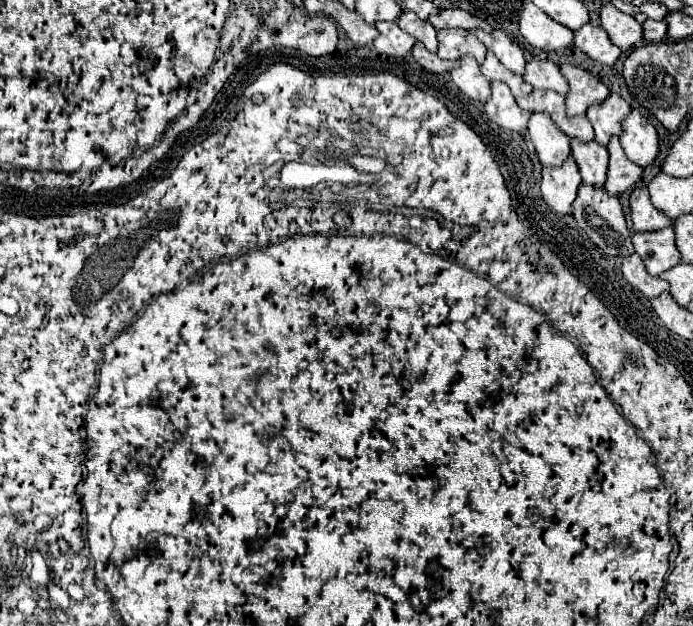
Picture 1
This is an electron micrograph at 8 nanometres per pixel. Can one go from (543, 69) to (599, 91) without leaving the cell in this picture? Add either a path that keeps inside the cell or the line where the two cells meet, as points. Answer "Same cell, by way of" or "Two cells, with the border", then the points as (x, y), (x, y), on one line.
Two cells, with the border (560, 66), (562, 75), (564, 75), (565, 80), (568, 80), (569, 83), (569, 91), (568, 94), (565, 96)

